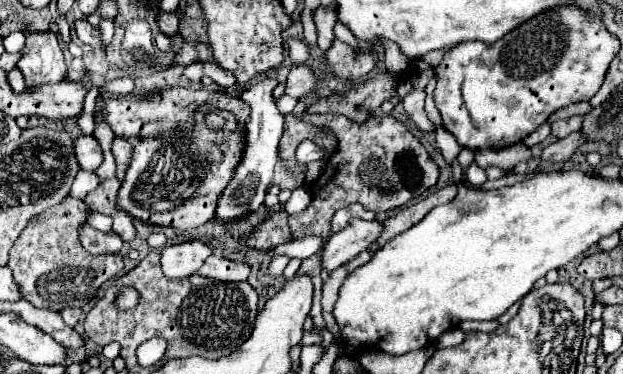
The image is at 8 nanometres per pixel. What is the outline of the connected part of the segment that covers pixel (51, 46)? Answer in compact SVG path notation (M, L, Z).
M52 31L28 33L20 55L22 57L18 59L16 67L22 71L28 89L46 83L58 83L66 77L64 55Z

